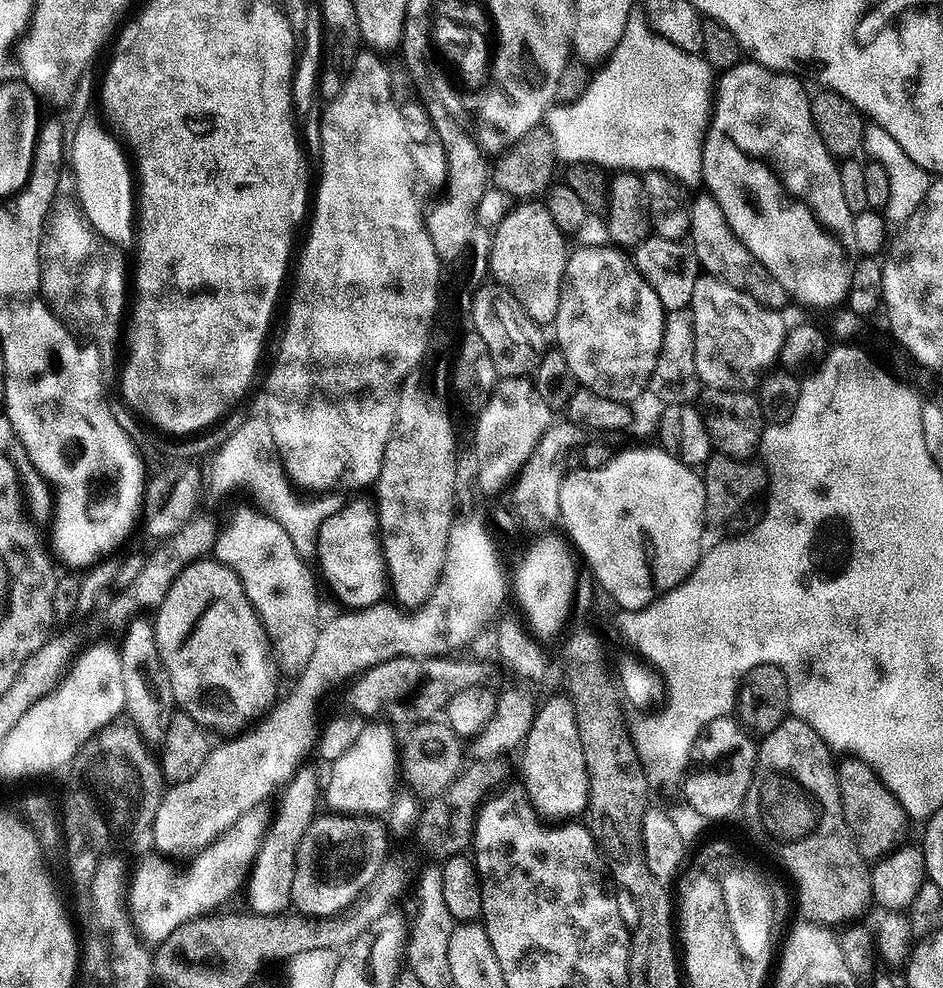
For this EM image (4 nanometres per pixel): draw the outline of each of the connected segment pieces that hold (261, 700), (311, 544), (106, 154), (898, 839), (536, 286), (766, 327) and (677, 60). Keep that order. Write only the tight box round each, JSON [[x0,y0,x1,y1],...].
[[154,558,278,738],[210,414,348,556],[68,110,134,248],[836,758,909,862],[488,202,570,326],[690,275,786,392],[546,10,714,185]]

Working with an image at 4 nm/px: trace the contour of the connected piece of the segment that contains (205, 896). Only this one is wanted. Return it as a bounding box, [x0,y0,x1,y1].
[126,839,235,946]

